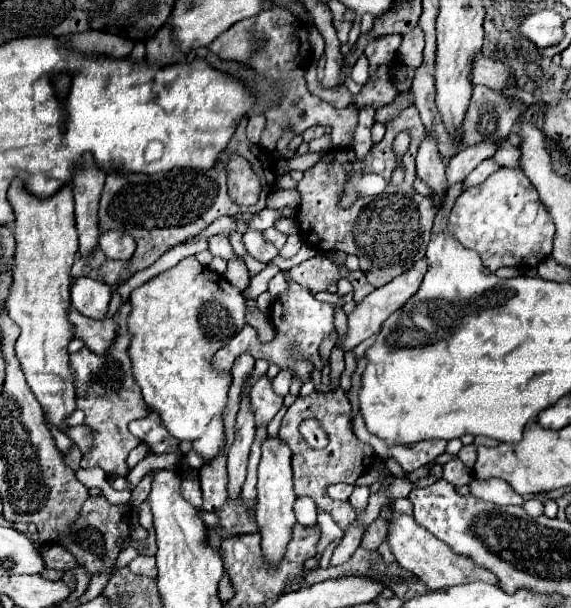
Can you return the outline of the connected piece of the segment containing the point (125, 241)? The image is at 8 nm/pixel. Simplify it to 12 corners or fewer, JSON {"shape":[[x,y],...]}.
{"shape":[[115,229],[101,233],[99,247],[107,259],[131,259],[137,245]]}

